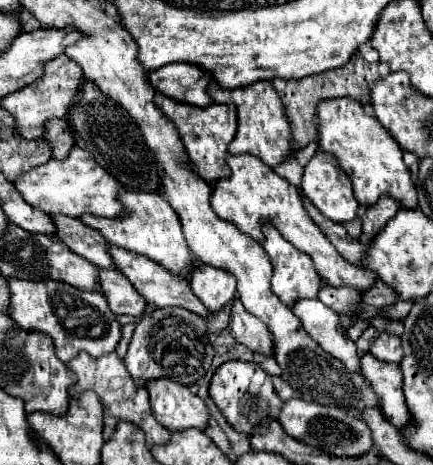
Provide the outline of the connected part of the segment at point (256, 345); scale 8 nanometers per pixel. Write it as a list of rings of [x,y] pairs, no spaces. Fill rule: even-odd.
[[[240,300],[234,302],[232,310],[232,320],[230,320],[230,332],[234,334],[238,344],[244,344],[252,352],[264,354],[264,356],[274,356],[274,336],[268,332],[266,324],[246,312]]]

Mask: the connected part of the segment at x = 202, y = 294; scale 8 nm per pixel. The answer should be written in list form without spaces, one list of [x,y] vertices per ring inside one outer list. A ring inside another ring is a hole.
[[[208,264],[198,266],[192,272],[192,292],[210,308],[218,312],[226,302],[230,302],[236,294],[236,276],[222,268],[214,268]]]

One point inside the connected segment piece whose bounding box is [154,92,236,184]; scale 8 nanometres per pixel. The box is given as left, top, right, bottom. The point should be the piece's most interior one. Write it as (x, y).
(206, 132)

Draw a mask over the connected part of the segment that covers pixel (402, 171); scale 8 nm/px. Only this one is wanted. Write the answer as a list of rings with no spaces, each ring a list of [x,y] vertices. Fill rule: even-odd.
[[[350,98],[322,100],[322,104],[318,106],[318,130],[320,130],[320,148],[338,158],[340,168],[352,180],[358,204],[370,206],[366,208],[366,214],[362,218],[362,236],[374,240],[374,236],[390,222],[390,218],[394,218],[400,206],[408,210],[416,208],[416,186],[410,178],[408,166],[402,160],[400,144],[374,116],[366,114],[360,102]]]

